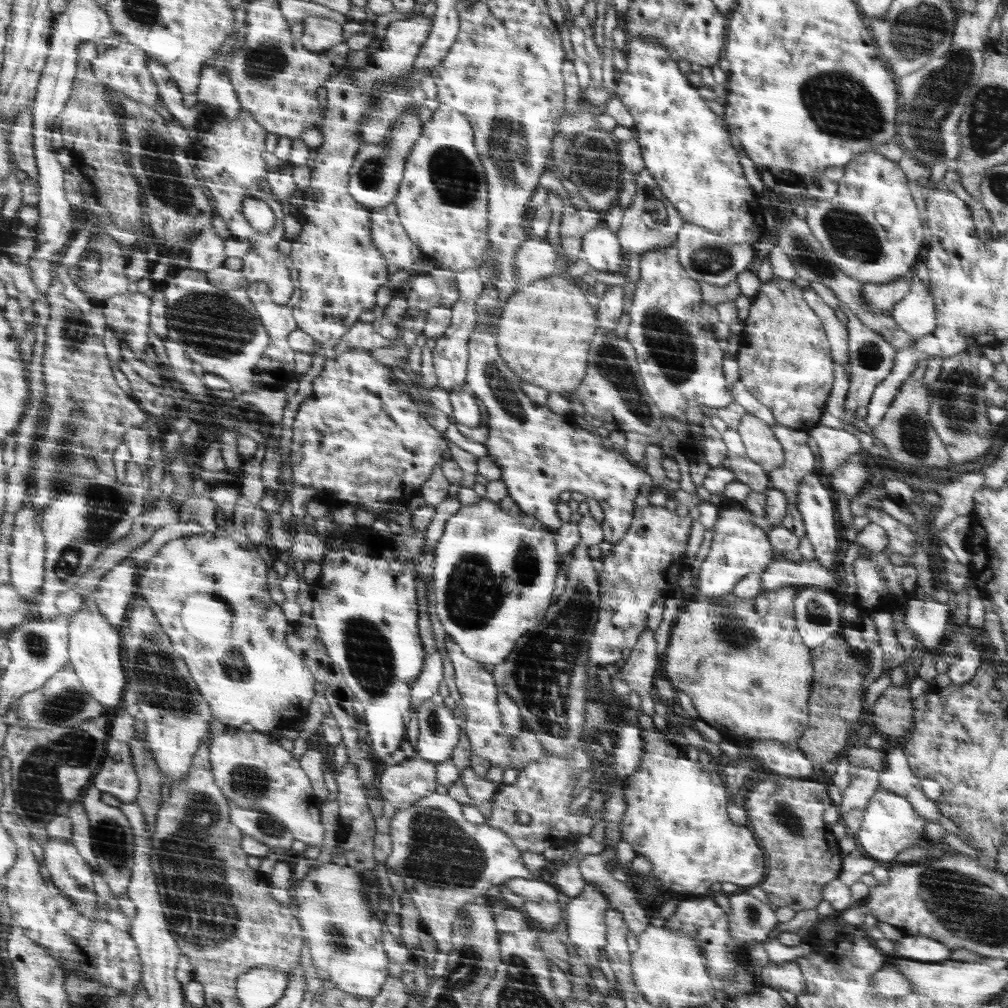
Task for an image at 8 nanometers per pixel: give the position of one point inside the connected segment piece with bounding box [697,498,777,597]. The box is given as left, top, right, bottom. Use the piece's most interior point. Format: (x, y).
(739, 547)

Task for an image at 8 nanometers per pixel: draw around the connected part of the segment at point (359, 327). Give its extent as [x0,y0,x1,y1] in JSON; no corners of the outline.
[333,322,395,354]

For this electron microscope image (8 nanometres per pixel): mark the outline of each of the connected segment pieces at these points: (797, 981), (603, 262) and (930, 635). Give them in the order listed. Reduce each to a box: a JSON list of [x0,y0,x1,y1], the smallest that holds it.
[[759,961,806,996],[580,223,626,272],[902,596,953,653]]

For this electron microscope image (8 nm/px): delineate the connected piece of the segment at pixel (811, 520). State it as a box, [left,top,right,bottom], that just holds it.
[797,472,842,578]

